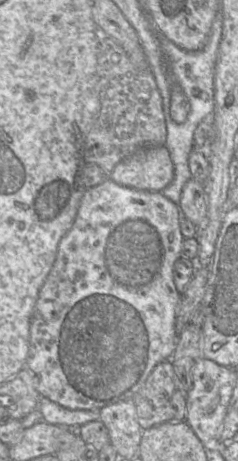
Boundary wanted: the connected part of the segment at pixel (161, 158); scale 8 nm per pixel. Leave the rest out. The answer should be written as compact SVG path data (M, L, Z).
M164 145L149 147L120 161L109 178L124 187L160 192L172 182L174 167Z

